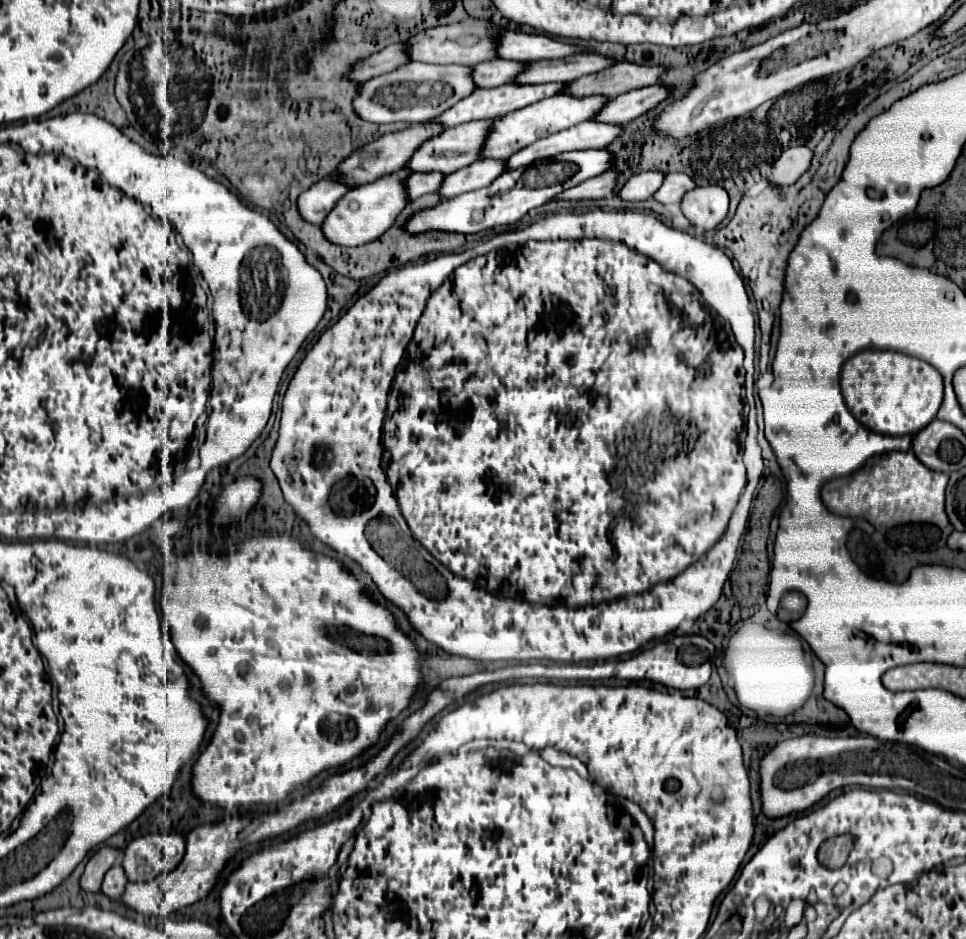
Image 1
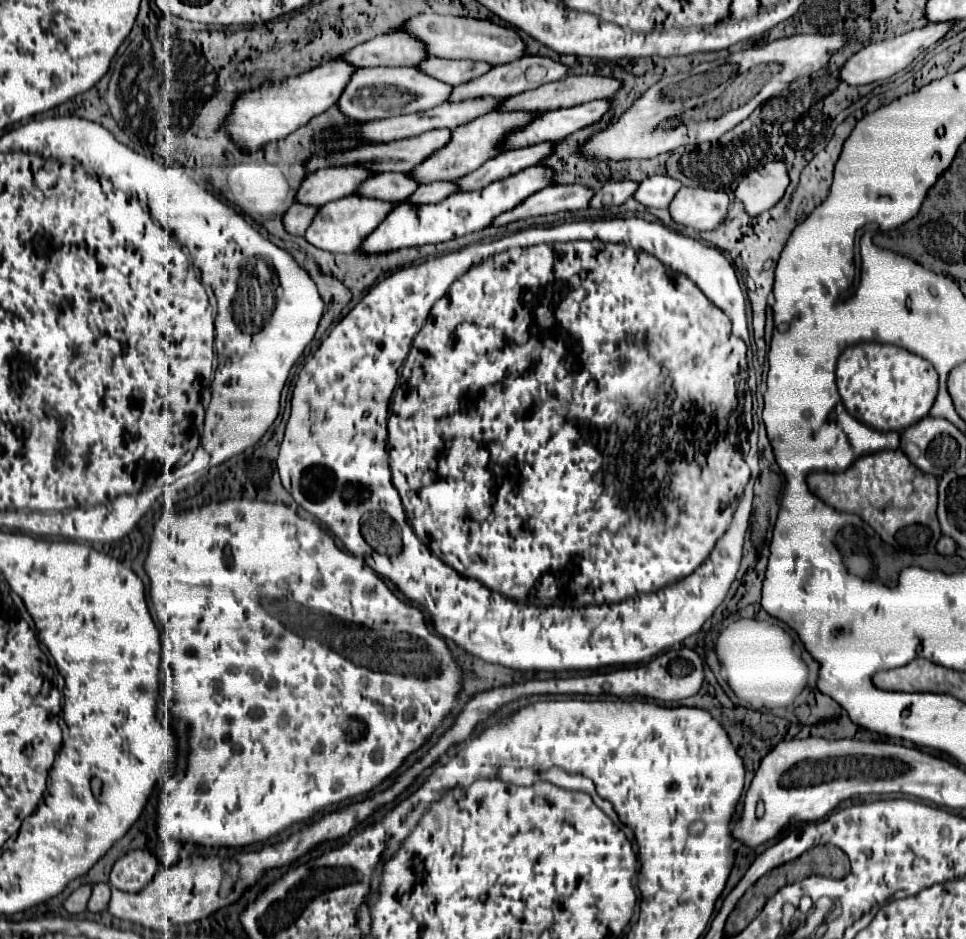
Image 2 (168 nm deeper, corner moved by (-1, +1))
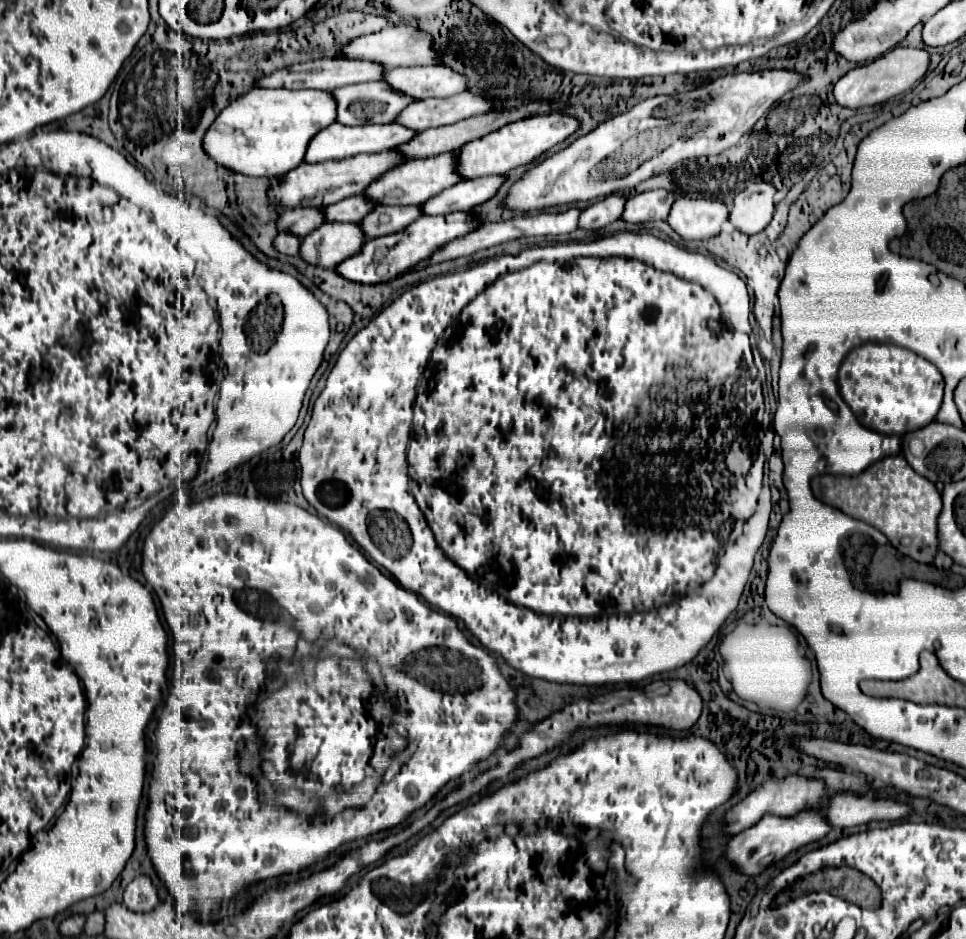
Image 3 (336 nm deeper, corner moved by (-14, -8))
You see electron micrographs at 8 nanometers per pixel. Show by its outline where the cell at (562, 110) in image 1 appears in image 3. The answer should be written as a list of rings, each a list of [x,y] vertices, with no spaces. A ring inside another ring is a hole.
[[[456,152],[440,154],[440,156],[432,156],[432,158],[424,158],[424,160],[402,162],[400,166],[394,166],[388,172],[384,172],[380,178],[376,178],[364,190],[364,196],[368,198],[368,202],[380,204],[380,206],[410,206],[410,204],[426,202],[426,198],[432,198],[432,196],[440,194],[444,188],[454,186],[456,182],[462,180],[456,174],[454,158],[456,158]]]

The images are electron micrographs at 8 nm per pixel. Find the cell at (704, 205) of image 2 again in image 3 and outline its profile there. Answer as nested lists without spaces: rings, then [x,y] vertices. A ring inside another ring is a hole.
[[[676,198],[666,222],[684,240],[708,240],[720,232],[726,218],[728,210],[718,200]]]

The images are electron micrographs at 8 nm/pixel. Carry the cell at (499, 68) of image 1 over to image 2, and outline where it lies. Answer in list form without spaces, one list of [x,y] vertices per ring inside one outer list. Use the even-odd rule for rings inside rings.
[[[429,57],[429,61],[423,61],[419,65],[425,73],[431,73],[433,77],[439,77],[441,81],[447,81],[451,85],[463,85],[469,83],[481,75],[485,75],[491,65],[483,61],[469,61],[469,59],[439,59],[439,57]]]

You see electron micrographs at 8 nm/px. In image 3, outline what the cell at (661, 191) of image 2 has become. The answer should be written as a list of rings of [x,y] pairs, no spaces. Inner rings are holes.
[[[650,190],[636,194],[626,200],[622,220],[630,224],[644,224],[650,220],[664,220],[668,216],[668,210],[674,202],[674,194],[666,190]]]

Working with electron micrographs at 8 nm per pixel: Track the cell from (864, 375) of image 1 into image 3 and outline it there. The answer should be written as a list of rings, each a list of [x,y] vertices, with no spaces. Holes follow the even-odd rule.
[[[868,342],[844,358],[838,370],[838,388],[860,424],[882,434],[904,436],[908,430],[918,430],[936,418],[942,404],[944,380],[934,364],[912,350]]]

